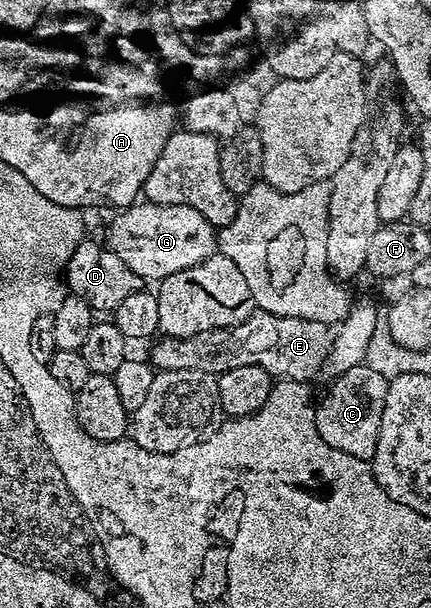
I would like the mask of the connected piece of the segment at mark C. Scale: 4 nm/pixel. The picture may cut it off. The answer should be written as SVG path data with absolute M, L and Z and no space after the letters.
M364 364L349 368L342 376L325 387L326 395L317 399L314 406L314 423L316 432L320 432L320 440L332 448L340 448L340 452L348 452L348 456L356 456L369 462L376 452L376 440L380 436L380 416L384 416L384 400L388 396L388 380L380 376L380 372L368 368Z

